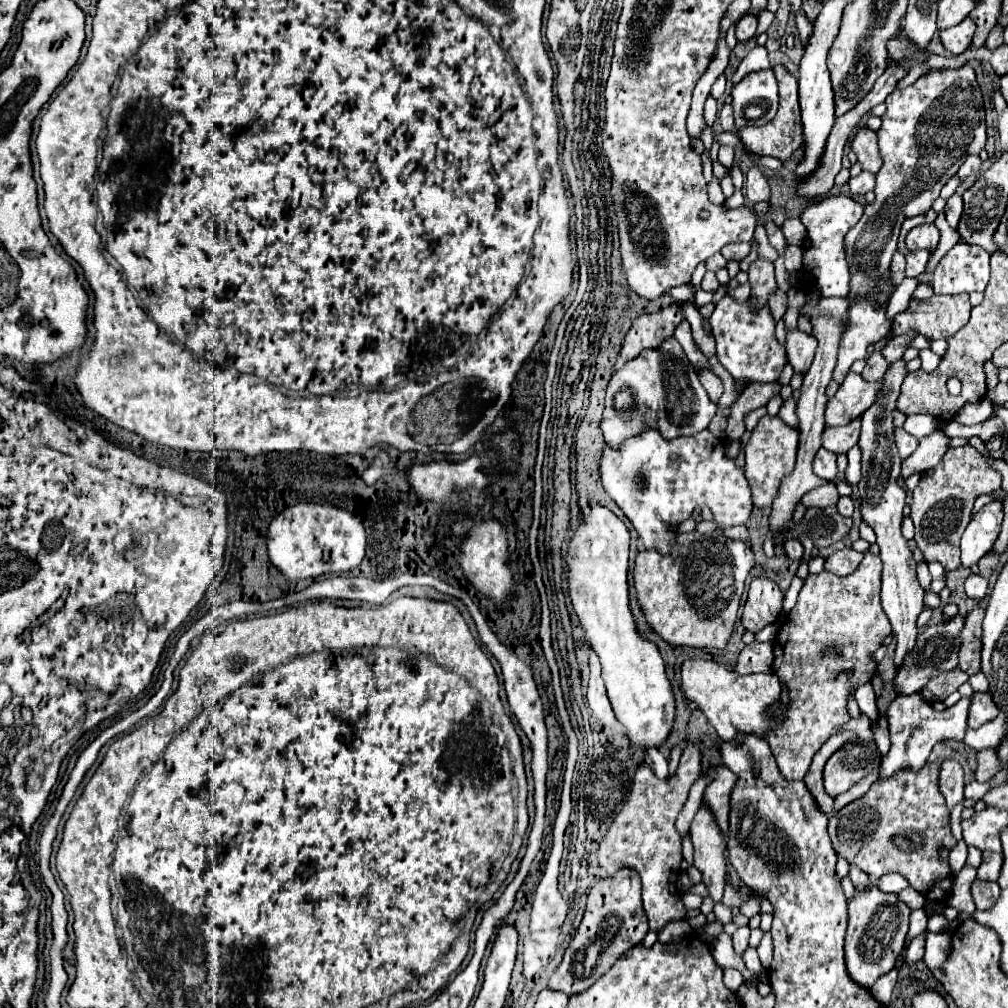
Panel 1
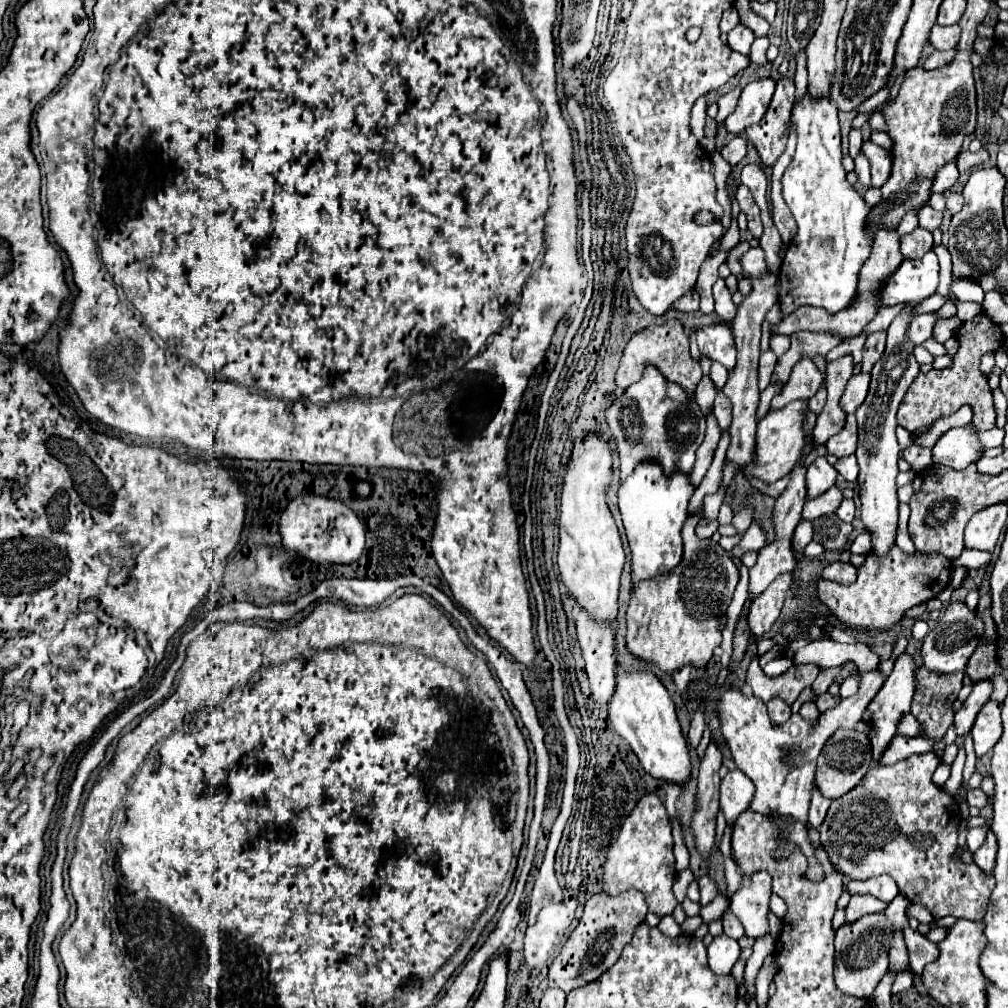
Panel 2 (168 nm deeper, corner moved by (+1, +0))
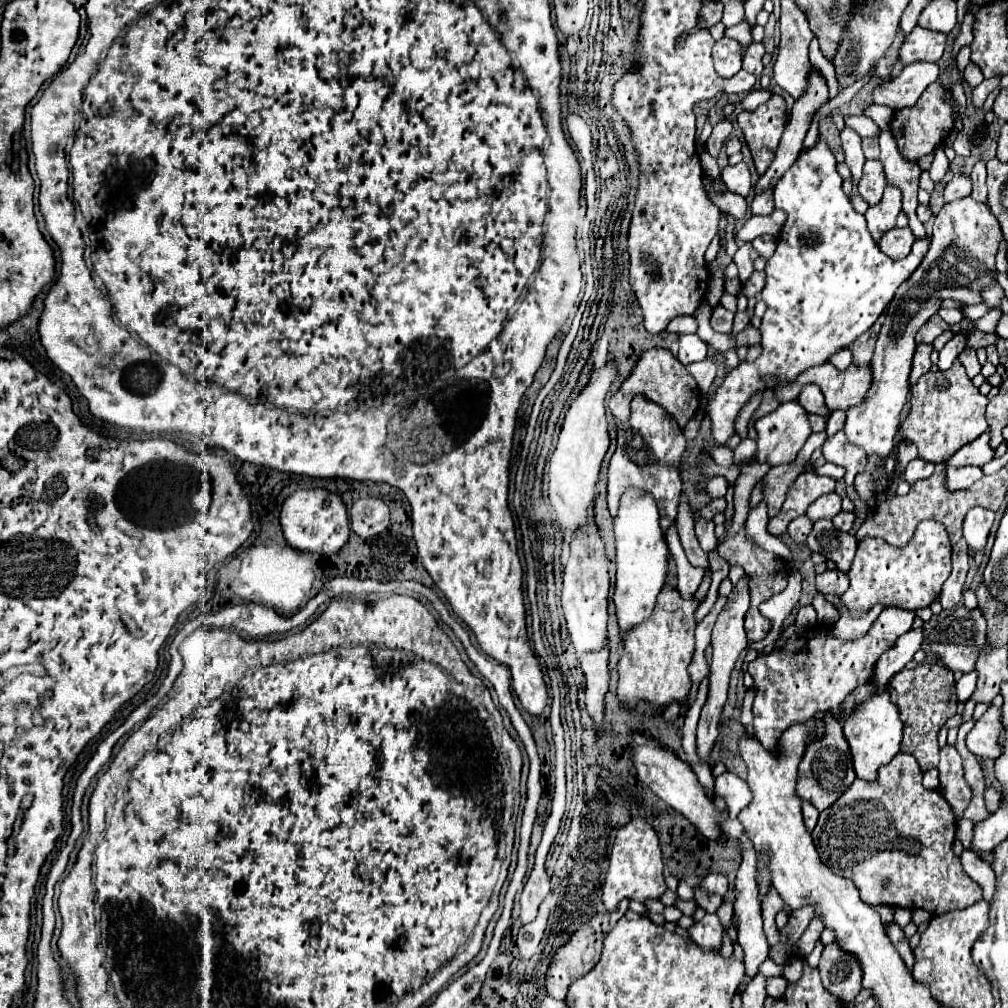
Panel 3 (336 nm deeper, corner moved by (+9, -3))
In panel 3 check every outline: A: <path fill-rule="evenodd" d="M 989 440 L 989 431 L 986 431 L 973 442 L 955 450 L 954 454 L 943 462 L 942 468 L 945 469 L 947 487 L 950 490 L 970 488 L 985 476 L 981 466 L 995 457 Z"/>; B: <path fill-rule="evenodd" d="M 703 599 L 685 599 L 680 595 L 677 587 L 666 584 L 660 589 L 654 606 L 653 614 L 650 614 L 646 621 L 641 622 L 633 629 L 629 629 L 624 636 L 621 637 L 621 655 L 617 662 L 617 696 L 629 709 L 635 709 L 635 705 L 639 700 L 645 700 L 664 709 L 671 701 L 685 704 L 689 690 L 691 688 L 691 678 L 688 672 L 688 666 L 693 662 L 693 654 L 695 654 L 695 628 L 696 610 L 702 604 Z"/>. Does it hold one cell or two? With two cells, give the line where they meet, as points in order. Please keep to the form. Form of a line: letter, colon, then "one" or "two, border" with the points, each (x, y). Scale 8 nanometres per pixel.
A: two, border (980, 467), (978, 465), (964, 465), (956, 468), (944, 468)
B: one

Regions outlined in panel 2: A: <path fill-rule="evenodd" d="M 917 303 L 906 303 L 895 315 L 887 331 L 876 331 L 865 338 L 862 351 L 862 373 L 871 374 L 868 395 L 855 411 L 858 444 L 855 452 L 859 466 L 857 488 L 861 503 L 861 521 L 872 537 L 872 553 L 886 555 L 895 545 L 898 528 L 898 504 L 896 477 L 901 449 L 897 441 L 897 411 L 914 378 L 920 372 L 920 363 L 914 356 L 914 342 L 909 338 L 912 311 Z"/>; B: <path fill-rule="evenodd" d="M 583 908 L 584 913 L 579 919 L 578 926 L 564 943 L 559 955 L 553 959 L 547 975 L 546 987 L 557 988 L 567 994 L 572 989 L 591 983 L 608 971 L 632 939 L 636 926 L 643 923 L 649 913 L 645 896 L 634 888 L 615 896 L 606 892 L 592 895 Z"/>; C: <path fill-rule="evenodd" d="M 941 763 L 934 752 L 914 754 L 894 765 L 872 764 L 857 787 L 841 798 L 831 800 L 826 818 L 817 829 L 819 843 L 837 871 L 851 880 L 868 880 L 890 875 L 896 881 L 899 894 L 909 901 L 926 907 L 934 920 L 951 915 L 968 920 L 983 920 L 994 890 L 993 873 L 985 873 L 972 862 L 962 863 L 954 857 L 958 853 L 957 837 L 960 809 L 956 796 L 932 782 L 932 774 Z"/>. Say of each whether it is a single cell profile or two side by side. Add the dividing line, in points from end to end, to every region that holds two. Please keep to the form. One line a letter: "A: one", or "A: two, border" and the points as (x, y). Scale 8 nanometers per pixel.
A: two, border (887, 331), (884, 350), (873, 364), (871, 373)
B: one
C: one

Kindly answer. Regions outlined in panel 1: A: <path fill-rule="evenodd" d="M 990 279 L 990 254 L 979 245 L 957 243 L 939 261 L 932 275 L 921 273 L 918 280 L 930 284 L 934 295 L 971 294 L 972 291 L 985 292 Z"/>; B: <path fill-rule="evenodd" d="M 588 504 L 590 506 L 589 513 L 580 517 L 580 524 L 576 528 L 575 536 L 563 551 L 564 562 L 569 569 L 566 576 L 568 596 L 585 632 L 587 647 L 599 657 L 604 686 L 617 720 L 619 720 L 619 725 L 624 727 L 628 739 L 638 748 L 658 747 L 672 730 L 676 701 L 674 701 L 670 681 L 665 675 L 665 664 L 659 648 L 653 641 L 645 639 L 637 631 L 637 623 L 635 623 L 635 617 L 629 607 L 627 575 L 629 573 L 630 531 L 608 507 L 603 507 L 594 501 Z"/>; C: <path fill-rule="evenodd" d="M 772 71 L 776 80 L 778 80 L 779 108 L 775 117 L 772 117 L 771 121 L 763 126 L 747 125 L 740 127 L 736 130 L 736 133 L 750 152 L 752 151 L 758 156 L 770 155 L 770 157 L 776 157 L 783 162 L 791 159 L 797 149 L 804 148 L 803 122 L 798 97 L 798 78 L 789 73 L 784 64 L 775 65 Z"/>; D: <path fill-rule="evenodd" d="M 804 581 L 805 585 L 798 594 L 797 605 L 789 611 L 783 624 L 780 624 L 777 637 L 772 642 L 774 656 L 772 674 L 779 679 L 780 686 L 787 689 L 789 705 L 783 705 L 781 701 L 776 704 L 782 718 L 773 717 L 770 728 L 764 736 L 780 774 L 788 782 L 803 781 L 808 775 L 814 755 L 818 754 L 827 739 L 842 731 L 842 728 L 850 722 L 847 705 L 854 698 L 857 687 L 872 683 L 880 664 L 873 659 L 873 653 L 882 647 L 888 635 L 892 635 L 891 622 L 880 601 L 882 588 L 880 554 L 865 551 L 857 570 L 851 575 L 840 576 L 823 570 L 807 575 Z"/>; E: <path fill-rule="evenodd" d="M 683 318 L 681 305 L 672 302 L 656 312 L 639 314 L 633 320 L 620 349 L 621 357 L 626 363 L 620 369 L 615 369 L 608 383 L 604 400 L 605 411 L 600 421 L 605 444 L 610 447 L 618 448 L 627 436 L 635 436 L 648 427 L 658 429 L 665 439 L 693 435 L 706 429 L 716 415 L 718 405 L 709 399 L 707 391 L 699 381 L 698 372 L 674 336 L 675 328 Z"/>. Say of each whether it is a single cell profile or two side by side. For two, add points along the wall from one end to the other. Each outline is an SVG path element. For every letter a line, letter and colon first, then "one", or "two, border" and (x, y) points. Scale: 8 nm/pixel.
A: one
B: one
C: one
D: one
E: two, border (673, 336), (671, 335), (664, 339), (656, 347), (648, 347), (641, 350), (625, 361)

